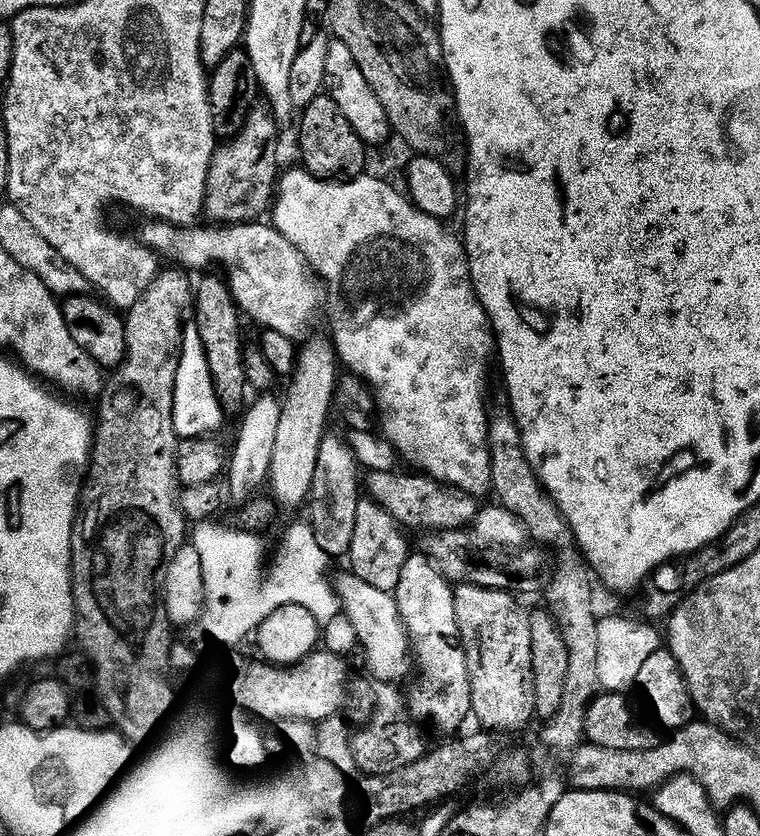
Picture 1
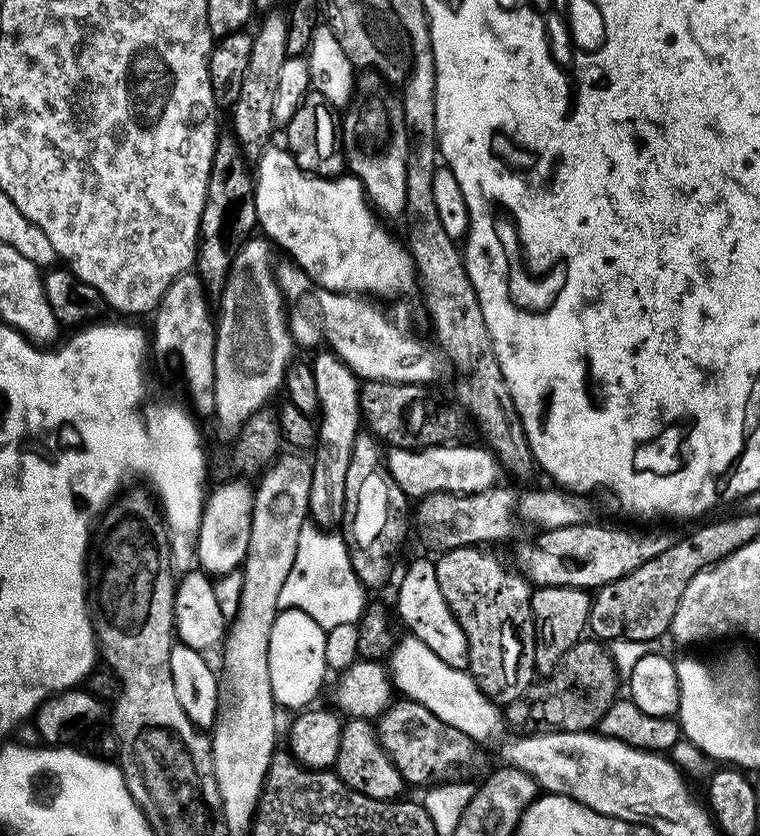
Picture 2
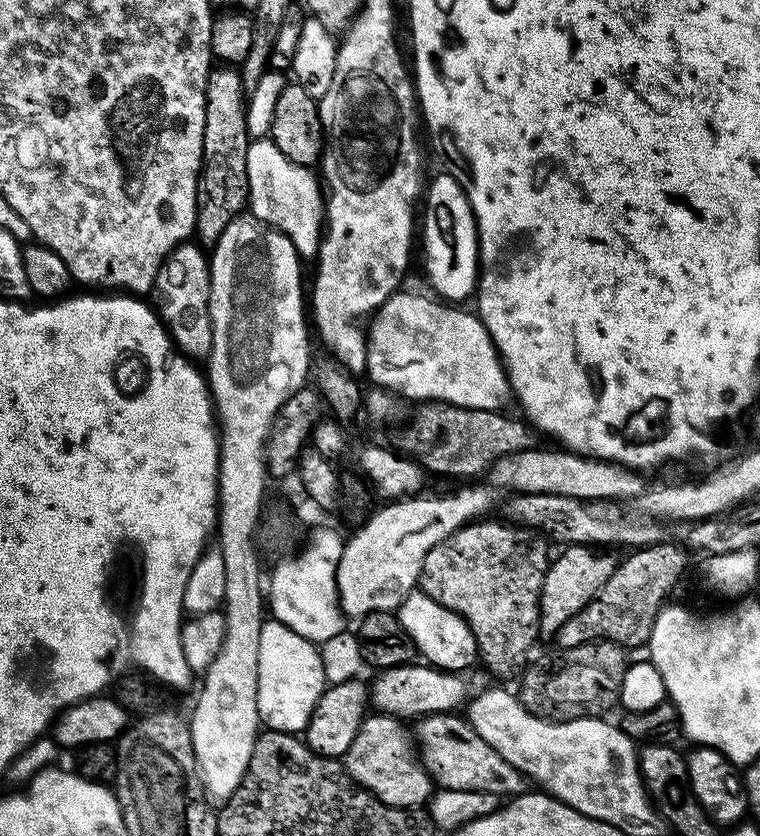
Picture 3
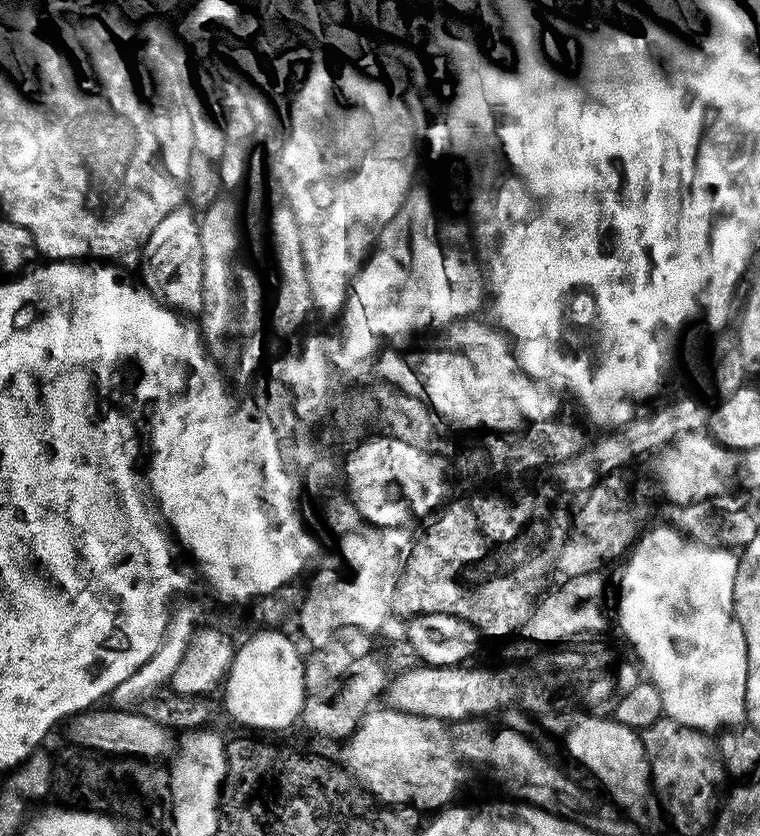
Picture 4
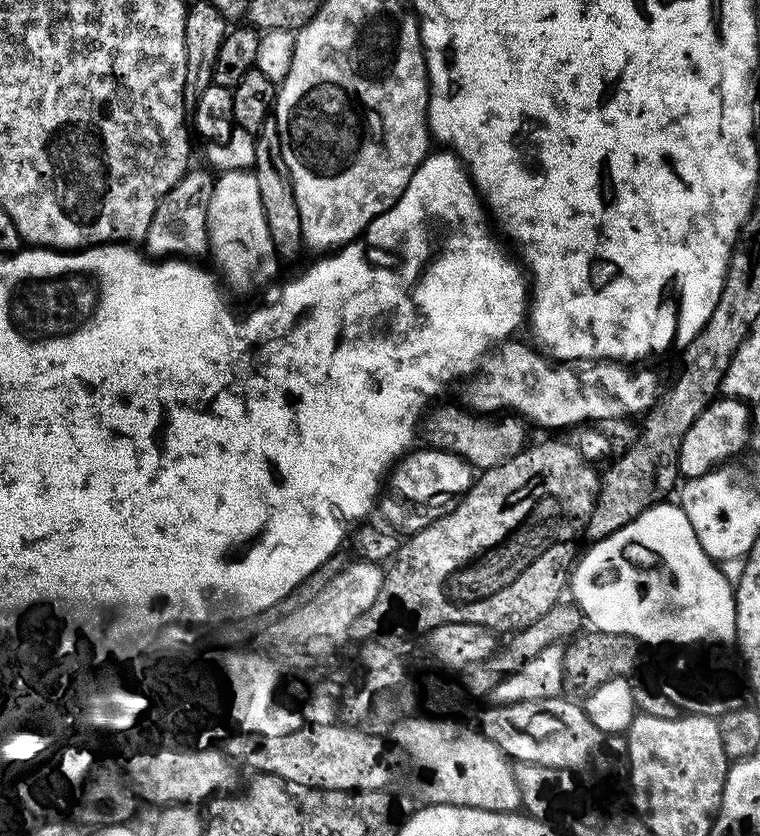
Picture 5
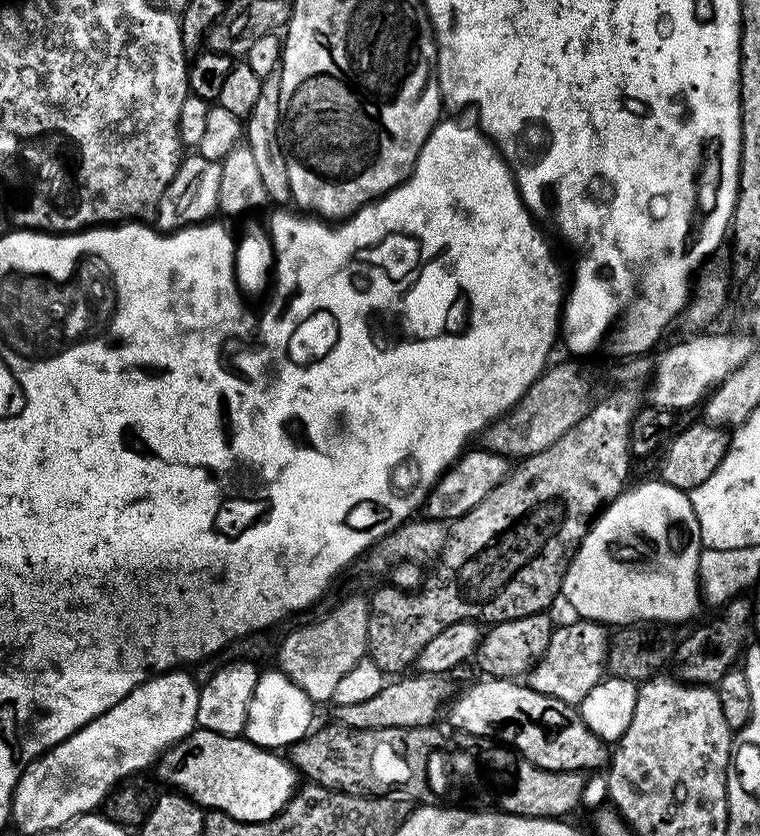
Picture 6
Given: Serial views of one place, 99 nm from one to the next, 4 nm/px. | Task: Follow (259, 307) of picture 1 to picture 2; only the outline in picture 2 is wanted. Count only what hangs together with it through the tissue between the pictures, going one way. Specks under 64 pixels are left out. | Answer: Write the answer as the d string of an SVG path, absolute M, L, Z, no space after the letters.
M287 262L275 269L280 291L290 305L287 313L288 331L293 341L304 348L312 348L325 340L327 347L361 381L379 380L390 384L431 385L440 376L442 356L431 343L419 340L408 325L408 312L402 308L391 316L379 308L379 303L360 294L332 292L314 286L306 273Z

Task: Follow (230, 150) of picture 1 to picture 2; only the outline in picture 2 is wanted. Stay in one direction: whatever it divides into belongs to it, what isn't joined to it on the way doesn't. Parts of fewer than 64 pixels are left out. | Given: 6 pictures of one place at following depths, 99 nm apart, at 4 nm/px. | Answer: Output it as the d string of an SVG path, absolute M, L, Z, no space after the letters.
M271 9L267 11L260 24L259 30L255 31L252 40L251 54L249 65L246 66L245 77L242 78L242 89L238 96L238 102L233 104L230 115L232 115L232 134L241 146L241 152L246 160L255 162L260 159L262 153L271 145L272 132L276 130L274 122L275 99L278 90L278 78L280 77L280 70L287 58L287 30L288 21L287 15L279 9Z

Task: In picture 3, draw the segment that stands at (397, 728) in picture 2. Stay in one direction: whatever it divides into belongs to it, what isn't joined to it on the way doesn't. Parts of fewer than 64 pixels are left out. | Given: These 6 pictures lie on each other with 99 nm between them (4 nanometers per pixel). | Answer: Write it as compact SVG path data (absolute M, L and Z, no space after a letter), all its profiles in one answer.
M460 714L421 716L415 721L414 740L418 745L420 763L441 789L480 792L511 798L529 791L530 781L510 766L486 738L482 738Z

